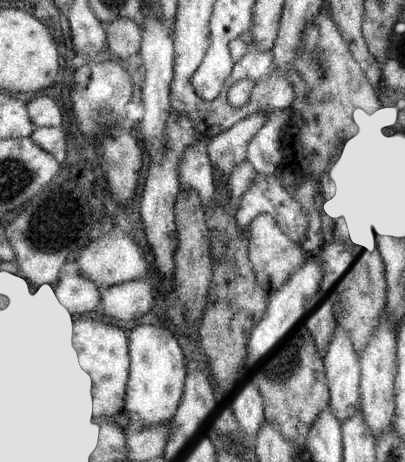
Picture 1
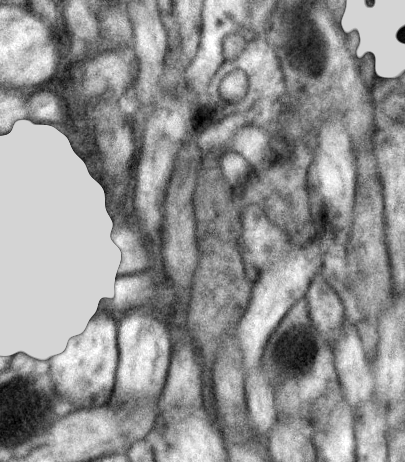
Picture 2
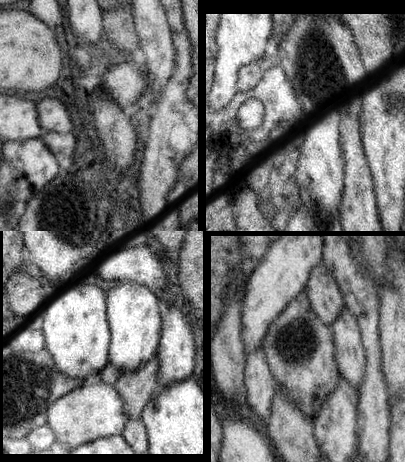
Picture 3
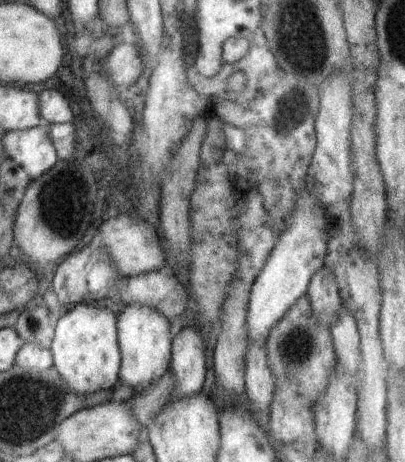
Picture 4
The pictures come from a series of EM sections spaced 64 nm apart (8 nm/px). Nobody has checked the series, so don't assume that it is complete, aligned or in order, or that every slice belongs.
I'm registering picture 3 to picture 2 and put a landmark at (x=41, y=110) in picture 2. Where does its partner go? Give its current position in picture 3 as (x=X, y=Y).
(x=43, y=119)

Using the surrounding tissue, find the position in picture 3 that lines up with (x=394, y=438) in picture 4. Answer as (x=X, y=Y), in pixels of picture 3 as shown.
(x=397, y=435)

